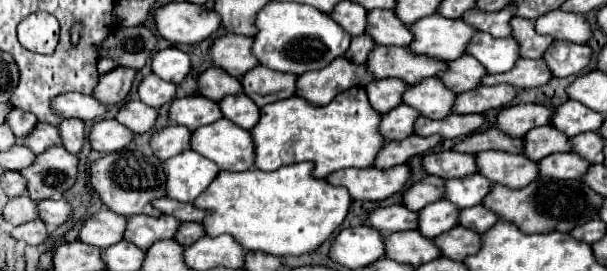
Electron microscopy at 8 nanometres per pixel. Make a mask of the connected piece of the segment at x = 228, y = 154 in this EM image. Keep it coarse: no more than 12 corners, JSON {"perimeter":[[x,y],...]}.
{"perimeter":[[228,119],[192,133],[224,171],[256,169],[252,133]]}

